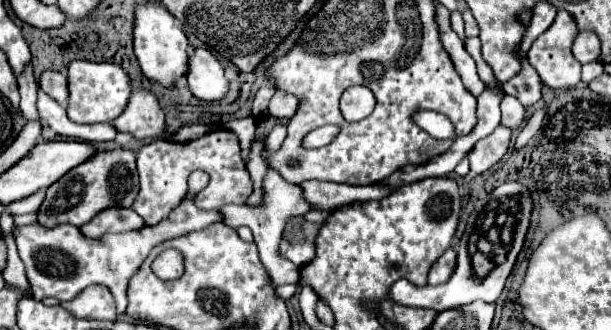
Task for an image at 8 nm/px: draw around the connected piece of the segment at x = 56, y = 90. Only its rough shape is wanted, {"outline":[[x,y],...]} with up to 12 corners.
{"outline":[[45,71],[39,87],[67,107],[67,75]]}

